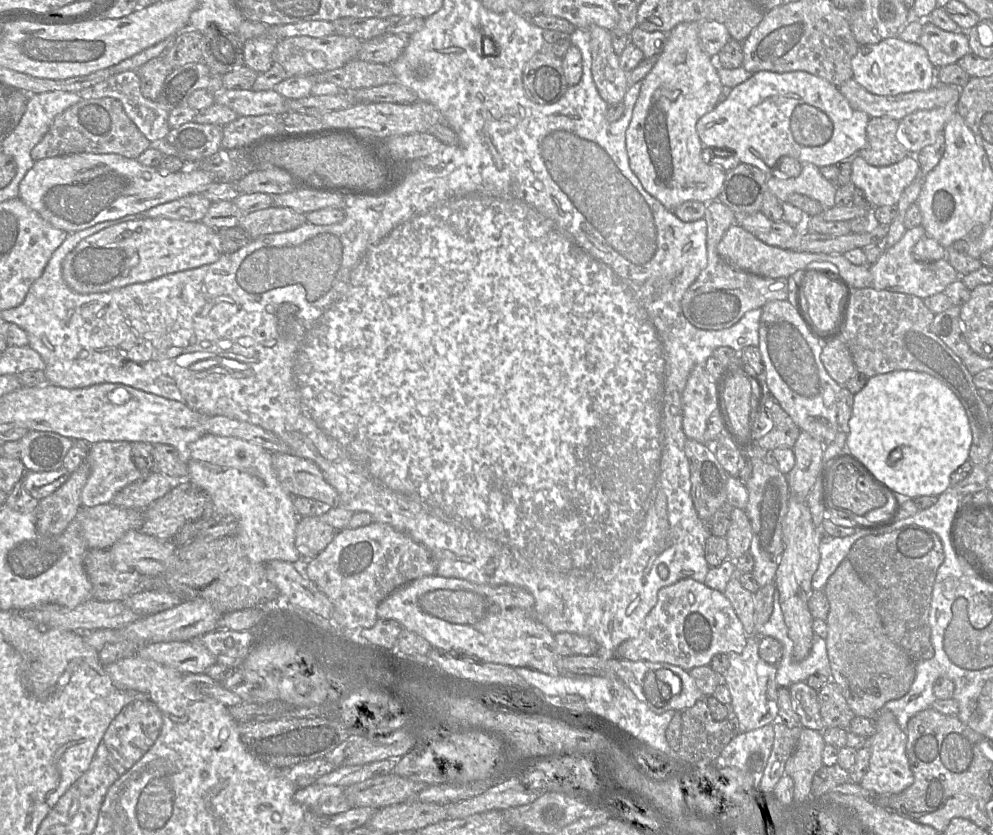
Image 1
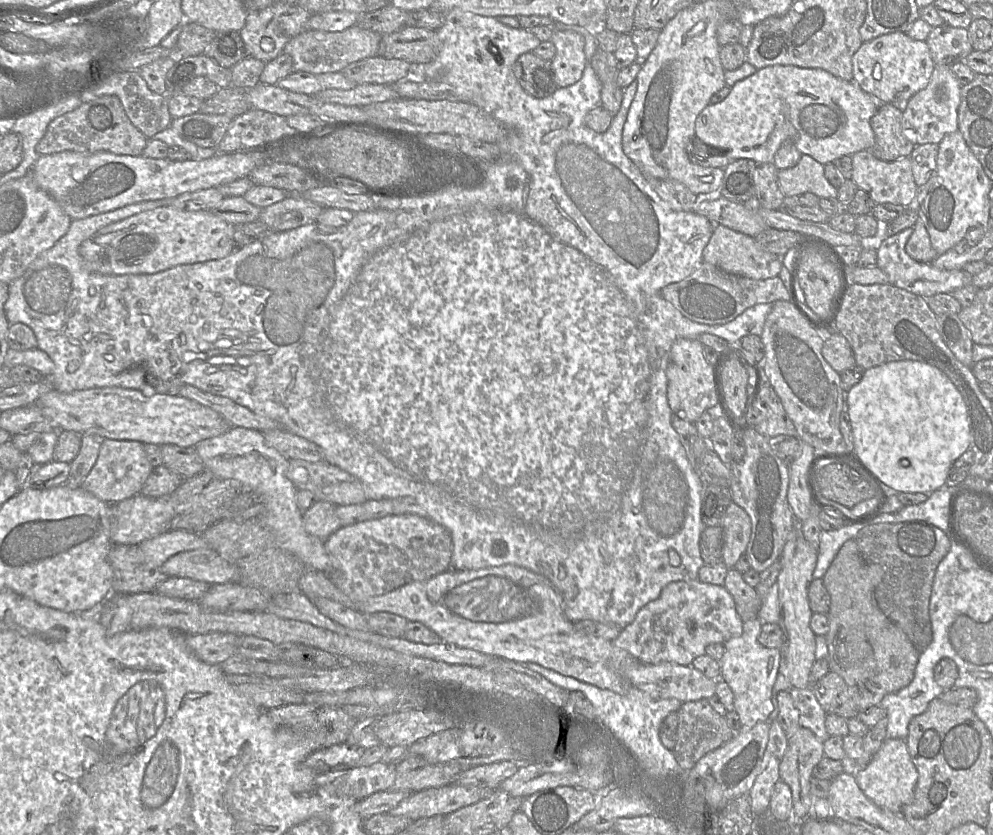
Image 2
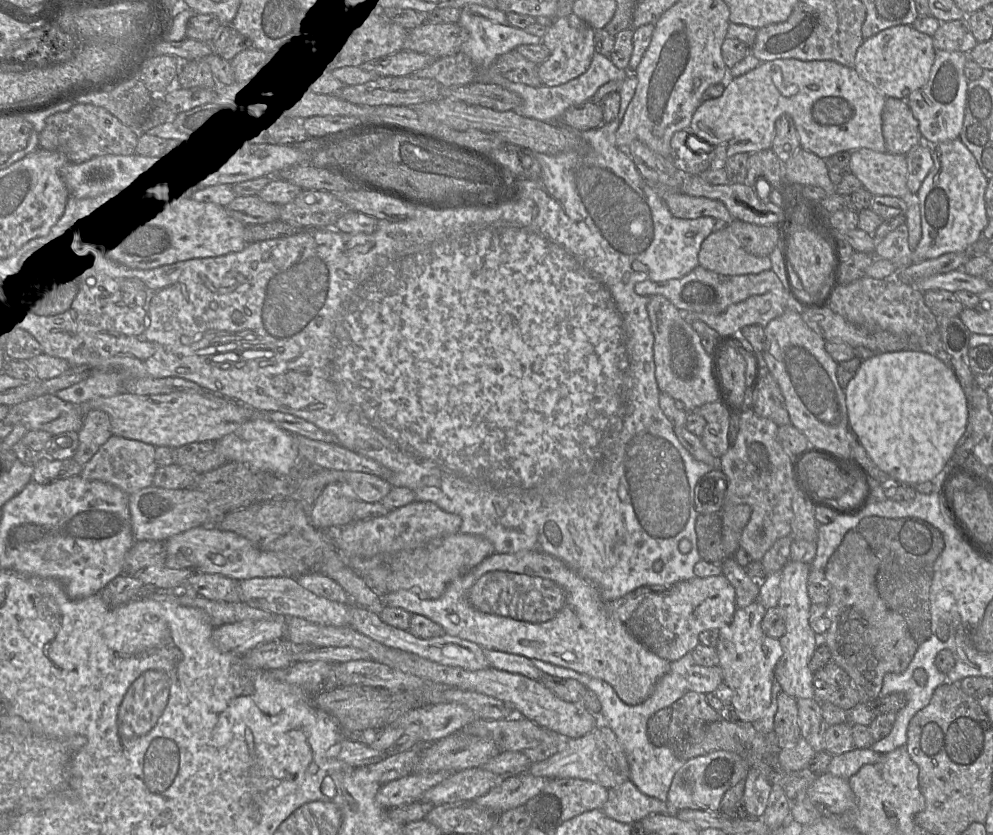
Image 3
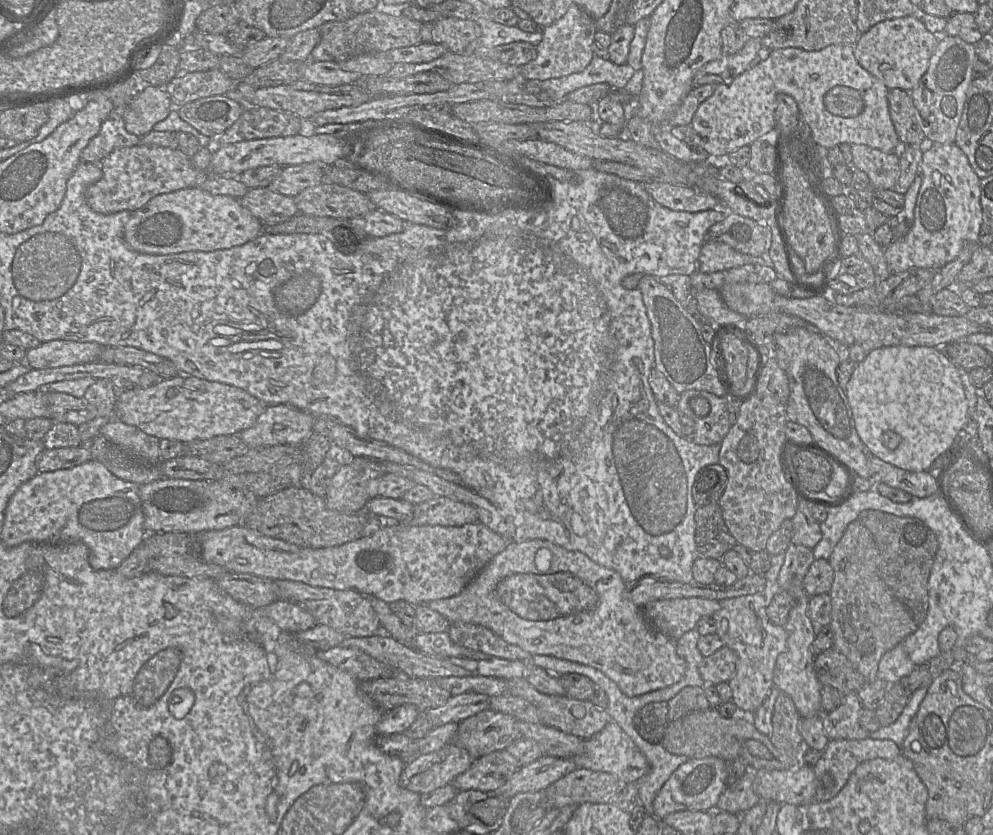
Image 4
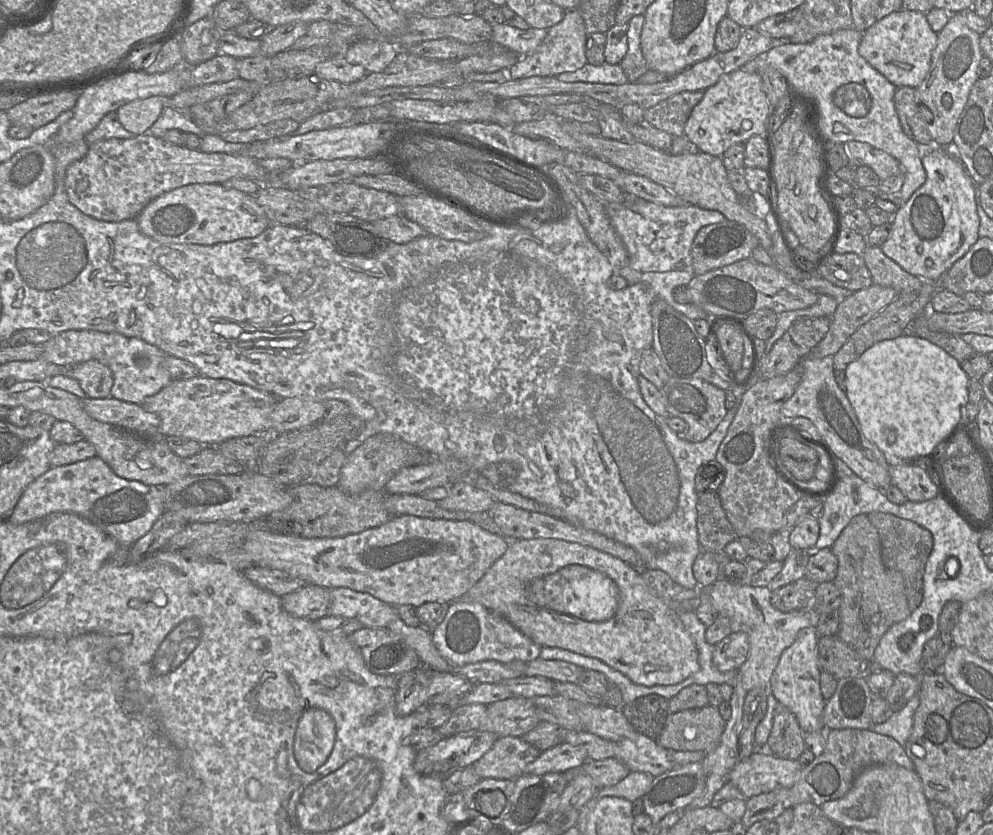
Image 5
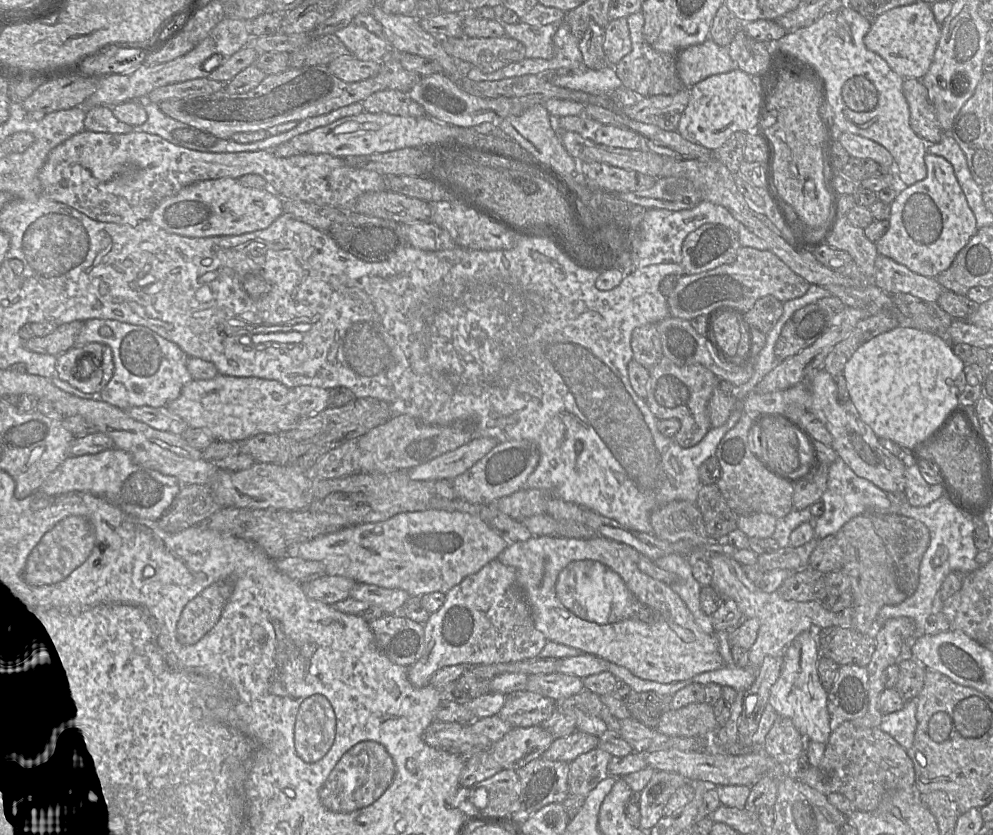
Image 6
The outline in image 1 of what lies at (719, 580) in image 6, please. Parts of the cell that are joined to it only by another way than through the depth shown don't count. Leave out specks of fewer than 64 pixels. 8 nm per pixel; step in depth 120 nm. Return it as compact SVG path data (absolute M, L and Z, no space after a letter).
M759 634L748 635L741 653L728 653L729 666L722 676L731 695L730 710L736 715L740 731L749 732L778 720L776 683L777 666L770 665L759 656Z

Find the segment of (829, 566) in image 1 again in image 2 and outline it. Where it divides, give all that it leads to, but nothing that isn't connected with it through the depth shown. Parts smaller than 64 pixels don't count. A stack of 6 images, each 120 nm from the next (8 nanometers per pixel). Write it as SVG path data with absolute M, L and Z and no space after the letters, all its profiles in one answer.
M844 524L836 530L821 531L814 579L823 579L842 545L849 539L855 539L864 526L865 524Z

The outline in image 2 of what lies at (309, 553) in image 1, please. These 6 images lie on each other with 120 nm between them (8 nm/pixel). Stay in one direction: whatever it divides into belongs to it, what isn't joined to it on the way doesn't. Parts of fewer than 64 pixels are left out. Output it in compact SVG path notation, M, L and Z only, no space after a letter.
M319 500L311 508L303 511L302 518L306 532L321 540L326 540L343 527L336 515L338 506Z

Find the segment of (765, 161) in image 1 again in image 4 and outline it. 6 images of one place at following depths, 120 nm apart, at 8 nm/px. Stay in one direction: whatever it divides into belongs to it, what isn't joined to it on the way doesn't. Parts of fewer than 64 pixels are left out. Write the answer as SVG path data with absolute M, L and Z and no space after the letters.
M829 45L818 51L806 51L800 48L782 48L776 49L762 54L762 60L754 67L746 70L739 76L737 76L730 84L719 84L715 87L713 94L700 104L696 110L692 122L691 122L691 140L692 142L703 148L704 151L710 157L710 161L713 160L725 160L725 157L741 148L742 146L752 144L757 139L767 139L775 135L775 117L774 112L776 109L776 96L779 93L790 95L797 103L800 115L801 129L803 137L805 138L808 146L813 146L815 149L827 151L839 144L863 144L869 147L879 149L885 153L898 153L901 148L901 141L896 133L895 127L890 117L889 105L888 105L888 91L889 89L871 73L865 70L856 60L854 56L854 46L851 45Z

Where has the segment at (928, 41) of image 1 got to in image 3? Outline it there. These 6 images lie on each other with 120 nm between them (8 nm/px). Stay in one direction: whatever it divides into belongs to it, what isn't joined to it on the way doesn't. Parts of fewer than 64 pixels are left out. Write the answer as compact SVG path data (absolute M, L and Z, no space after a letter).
M967 16L960 20L941 22L933 35L933 46L936 51L957 51L969 54L977 43Z

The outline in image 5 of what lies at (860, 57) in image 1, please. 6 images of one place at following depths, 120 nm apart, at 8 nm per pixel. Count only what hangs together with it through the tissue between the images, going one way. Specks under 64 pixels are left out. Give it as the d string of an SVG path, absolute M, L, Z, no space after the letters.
M901 9L875 22L863 34L859 54L896 87L917 88L927 75L938 33L929 25L926 13Z

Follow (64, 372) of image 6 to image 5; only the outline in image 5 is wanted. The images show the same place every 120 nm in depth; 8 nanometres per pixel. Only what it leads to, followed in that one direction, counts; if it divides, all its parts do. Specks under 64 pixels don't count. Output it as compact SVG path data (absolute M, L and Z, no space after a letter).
M89 360L68 369L69 376L76 379L88 398L109 398L113 386L113 373L98 360Z

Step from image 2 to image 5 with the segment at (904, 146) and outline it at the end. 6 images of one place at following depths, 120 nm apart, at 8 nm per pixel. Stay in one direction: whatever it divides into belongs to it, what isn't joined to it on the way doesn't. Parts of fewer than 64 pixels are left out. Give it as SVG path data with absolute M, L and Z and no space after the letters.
M897 87L894 104L905 134L918 145L929 144L932 136L920 114L917 88Z

